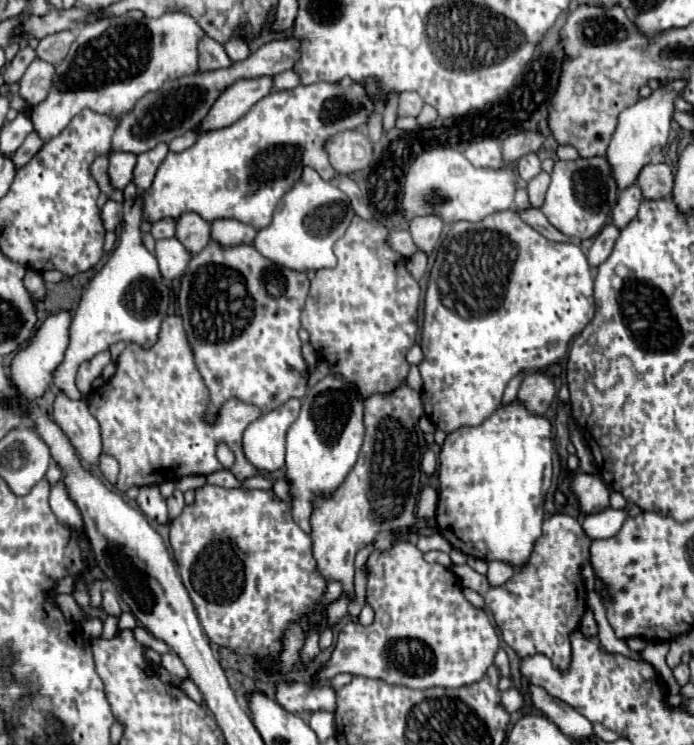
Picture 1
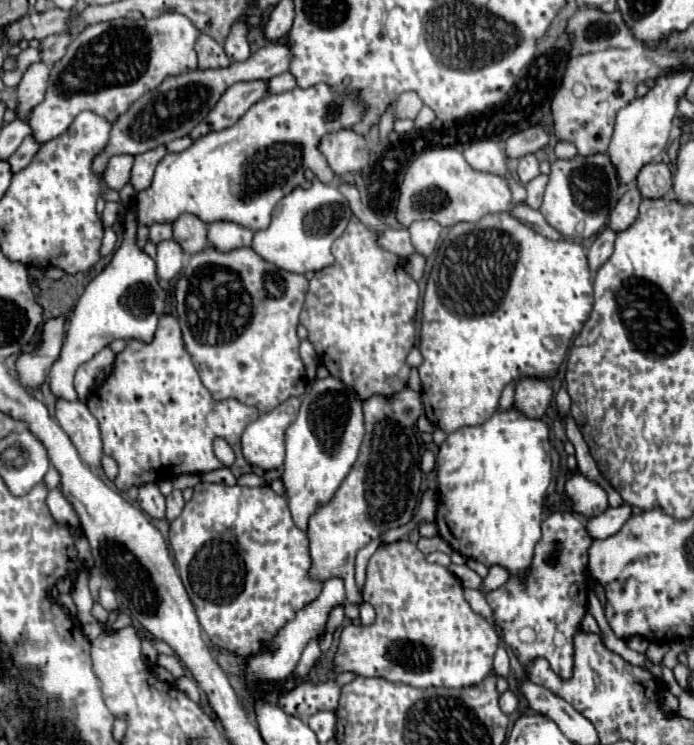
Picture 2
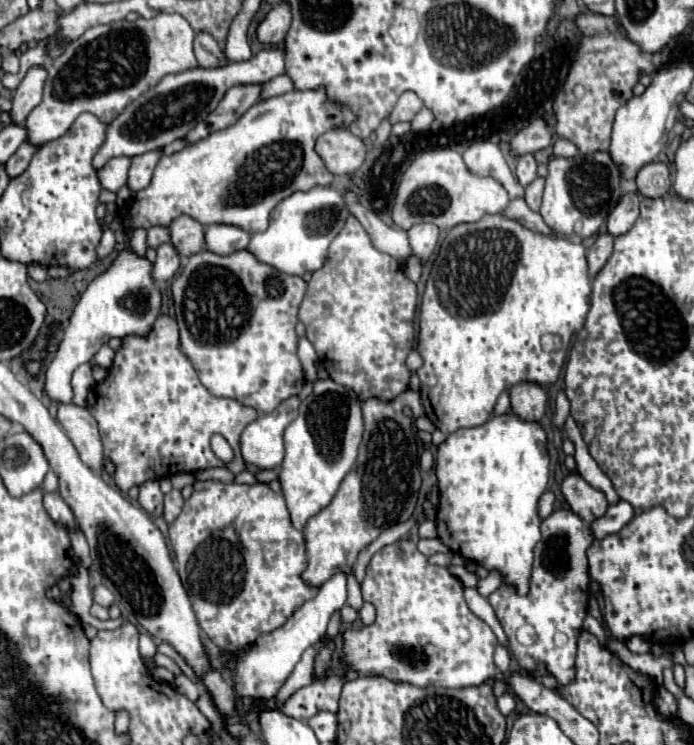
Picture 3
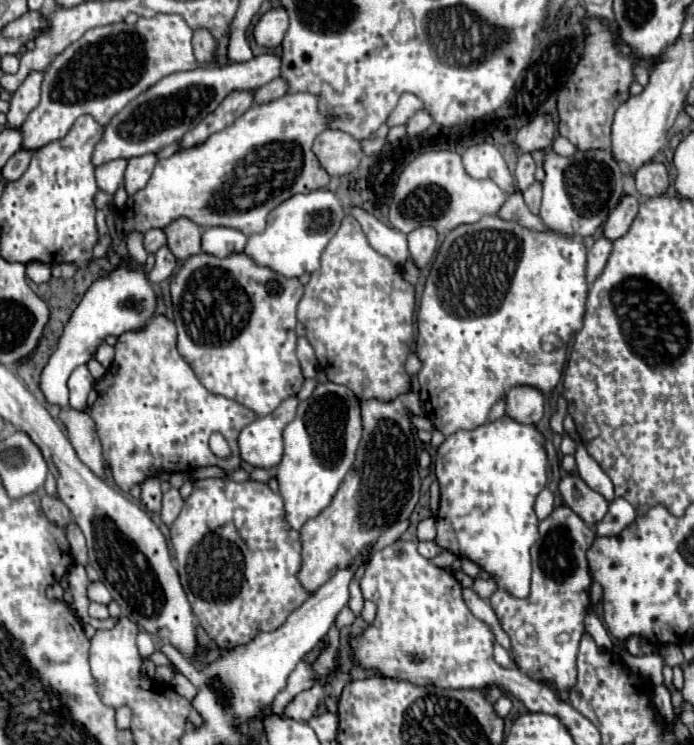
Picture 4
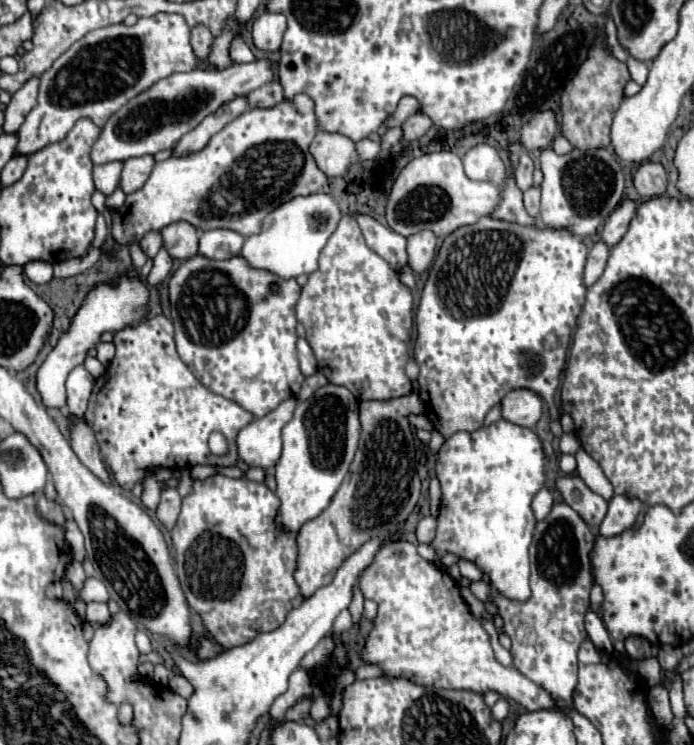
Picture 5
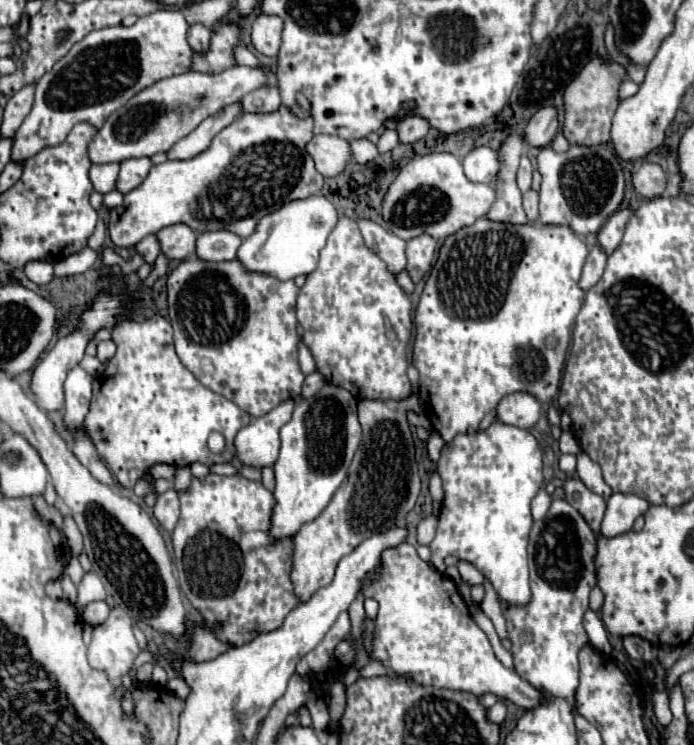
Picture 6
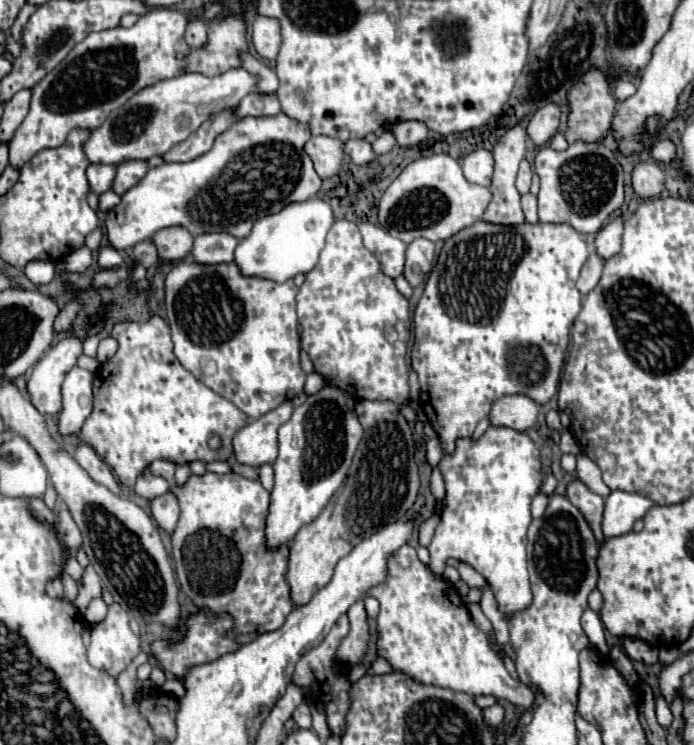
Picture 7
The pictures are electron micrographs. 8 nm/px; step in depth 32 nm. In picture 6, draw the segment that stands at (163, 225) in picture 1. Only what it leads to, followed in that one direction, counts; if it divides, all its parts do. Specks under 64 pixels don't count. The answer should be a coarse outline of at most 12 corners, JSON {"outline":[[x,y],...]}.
{"outline":[[148,234],[136,244],[146,262],[154,262],[160,252],[156,234]]}

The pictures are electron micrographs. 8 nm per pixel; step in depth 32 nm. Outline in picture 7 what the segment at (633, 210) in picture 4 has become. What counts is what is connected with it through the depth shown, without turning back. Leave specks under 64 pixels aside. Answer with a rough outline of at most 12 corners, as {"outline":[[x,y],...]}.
{"outline":[[624,216],[596,234],[594,248],[604,260],[620,252]]}

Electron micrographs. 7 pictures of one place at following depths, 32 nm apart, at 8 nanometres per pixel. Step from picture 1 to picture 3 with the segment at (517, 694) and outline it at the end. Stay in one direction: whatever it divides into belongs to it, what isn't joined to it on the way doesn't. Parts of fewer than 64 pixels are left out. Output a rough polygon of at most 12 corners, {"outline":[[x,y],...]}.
{"outline":[[512,692],[498,698],[498,708],[504,716],[516,706]]}

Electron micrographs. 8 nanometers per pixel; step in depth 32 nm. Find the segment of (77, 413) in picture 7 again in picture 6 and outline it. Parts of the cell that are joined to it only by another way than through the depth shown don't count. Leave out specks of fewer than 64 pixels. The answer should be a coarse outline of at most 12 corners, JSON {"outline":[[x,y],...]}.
{"outline":[[80,366],[66,378],[64,422],[76,430],[88,414],[94,378]]}

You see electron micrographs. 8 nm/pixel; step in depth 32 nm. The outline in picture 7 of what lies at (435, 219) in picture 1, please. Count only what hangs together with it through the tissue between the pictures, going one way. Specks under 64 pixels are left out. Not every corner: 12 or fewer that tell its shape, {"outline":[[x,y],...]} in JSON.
{"outline":[[434,242],[408,244],[404,274],[414,288],[434,262]]}

